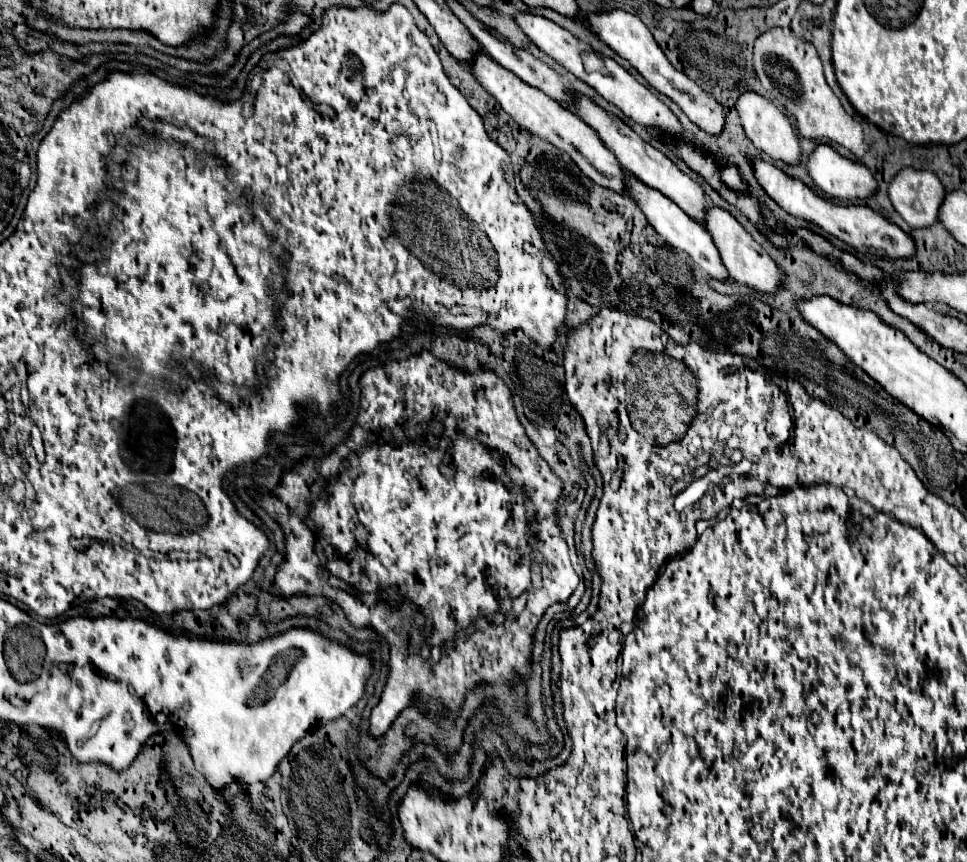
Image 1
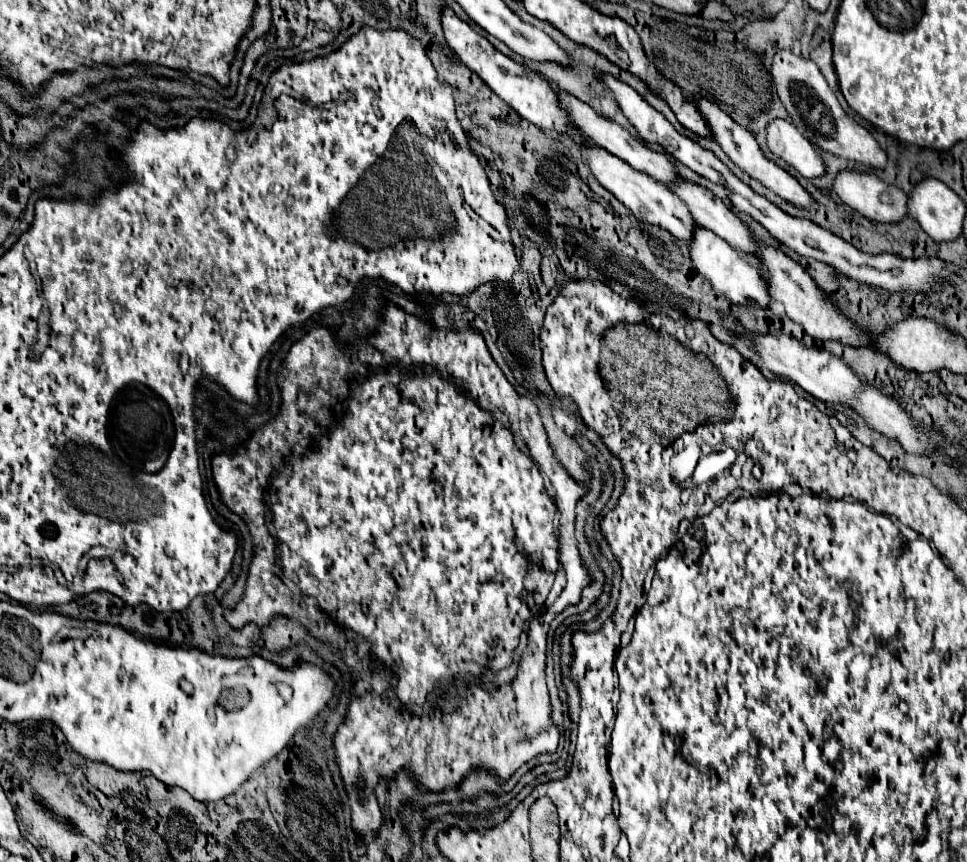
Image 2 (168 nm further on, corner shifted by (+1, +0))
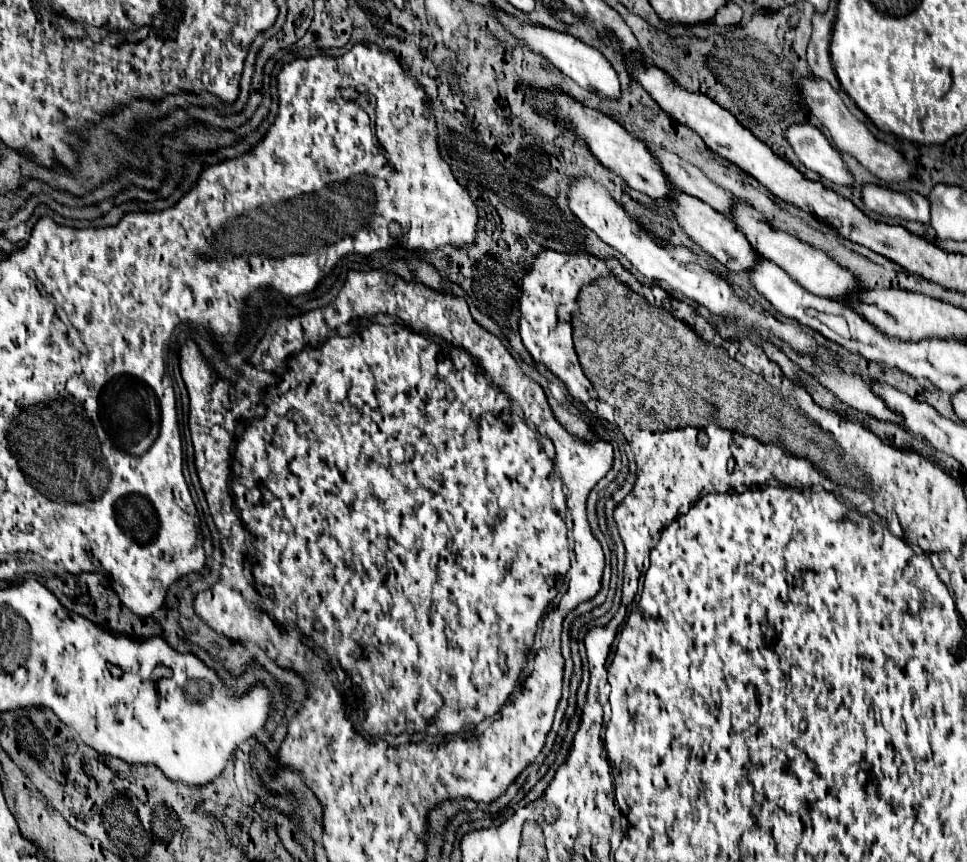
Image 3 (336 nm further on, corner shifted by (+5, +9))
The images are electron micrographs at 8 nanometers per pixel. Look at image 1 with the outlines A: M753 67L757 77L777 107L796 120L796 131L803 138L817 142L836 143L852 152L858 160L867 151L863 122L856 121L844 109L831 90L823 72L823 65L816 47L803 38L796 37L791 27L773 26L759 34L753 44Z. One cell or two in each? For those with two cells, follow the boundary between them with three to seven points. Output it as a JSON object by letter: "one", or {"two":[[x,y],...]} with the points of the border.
{"A":"one"}

